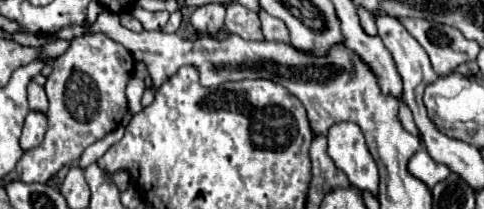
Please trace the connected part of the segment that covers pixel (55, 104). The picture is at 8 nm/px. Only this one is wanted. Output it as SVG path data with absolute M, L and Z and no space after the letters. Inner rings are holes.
M81 35L71 41L67 53L53 61L53 73L47 77L45 93L49 97L49 129L39 147L23 153L23 163L17 163L17 175L23 183L47 183L61 167L67 167L83 155L95 141L111 133L127 113L125 85L135 69L135 59L109 37ZM23 167L23 173L21 173Z

